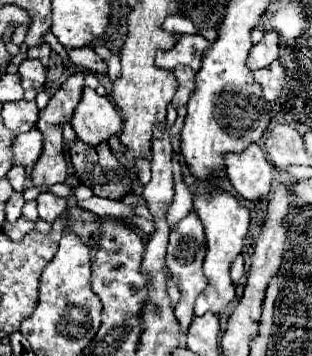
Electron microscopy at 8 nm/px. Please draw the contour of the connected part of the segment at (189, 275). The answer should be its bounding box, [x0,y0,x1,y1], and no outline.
[166,211,206,331]

